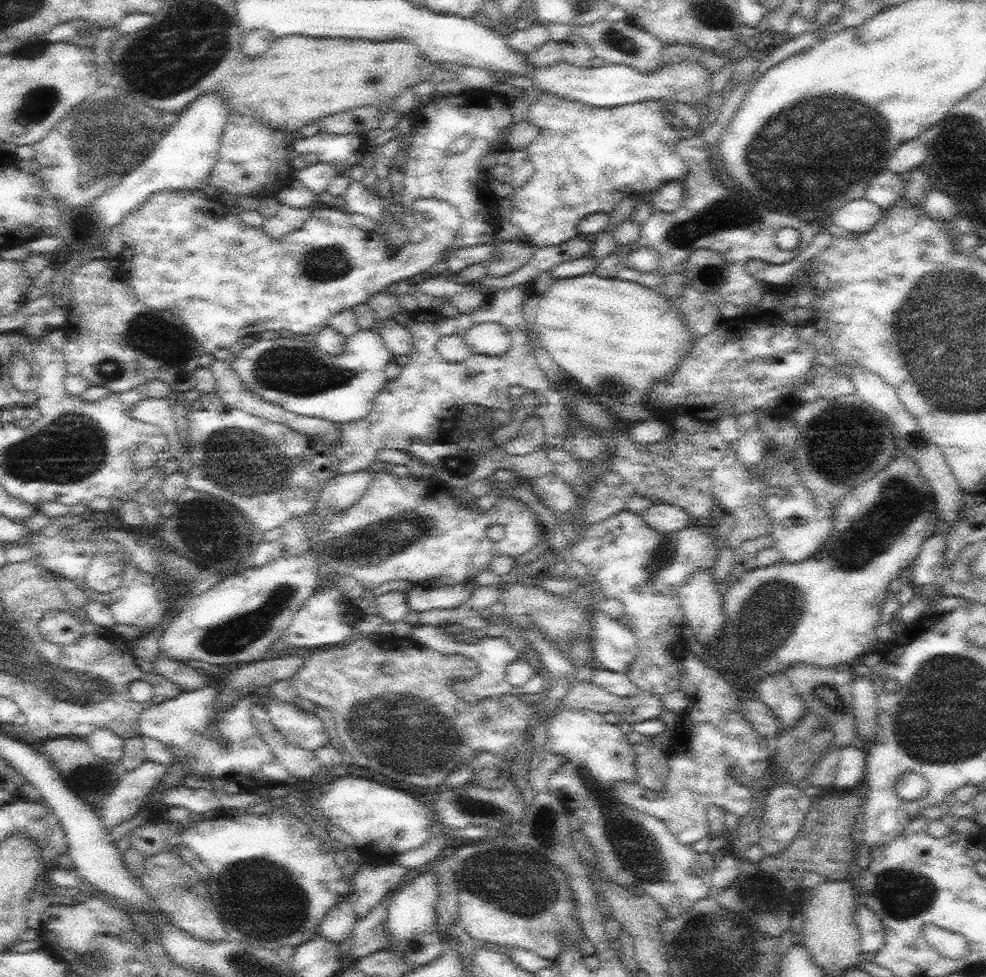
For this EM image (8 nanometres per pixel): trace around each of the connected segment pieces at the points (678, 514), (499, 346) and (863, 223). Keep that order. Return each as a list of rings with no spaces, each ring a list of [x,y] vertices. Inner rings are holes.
[[[653,504],[647,512],[644,512],[644,523],[658,533],[668,534],[691,527],[695,521],[686,510],[679,506]]]
[[[496,322],[474,324],[470,330],[464,332],[463,337],[474,354],[504,354],[511,345],[510,333],[503,324]]]
[[[864,197],[843,204],[830,213],[828,220],[846,231],[861,235],[872,230],[882,217],[883,208]]]

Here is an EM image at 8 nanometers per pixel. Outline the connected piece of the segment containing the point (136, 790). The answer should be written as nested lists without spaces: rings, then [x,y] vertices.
[[[144,761],[138,768],[127,771],[103,803],[97,807],[104,826],[111,831],[121,822],[132,818],[150,803],[150,793],[164,778],[167,767],[159,762]]]

